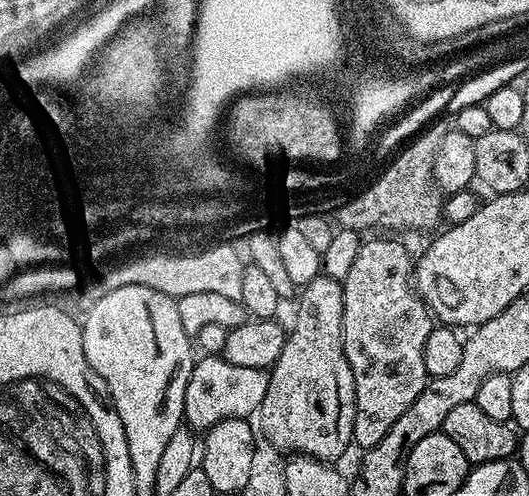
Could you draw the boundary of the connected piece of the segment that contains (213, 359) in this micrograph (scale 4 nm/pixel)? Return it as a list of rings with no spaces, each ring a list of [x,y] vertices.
[[[221,355],[206,356],[197,361],[188,378],[188,390],[184,390],[185,423],[194,430],[205,430],[216,426],[216,422],[225,420],[244,420],[253,417],[264,402],[264,394],[268,390],[270,374],[267,369],[252,366],[232,366],[232,362],[222,359]]]

